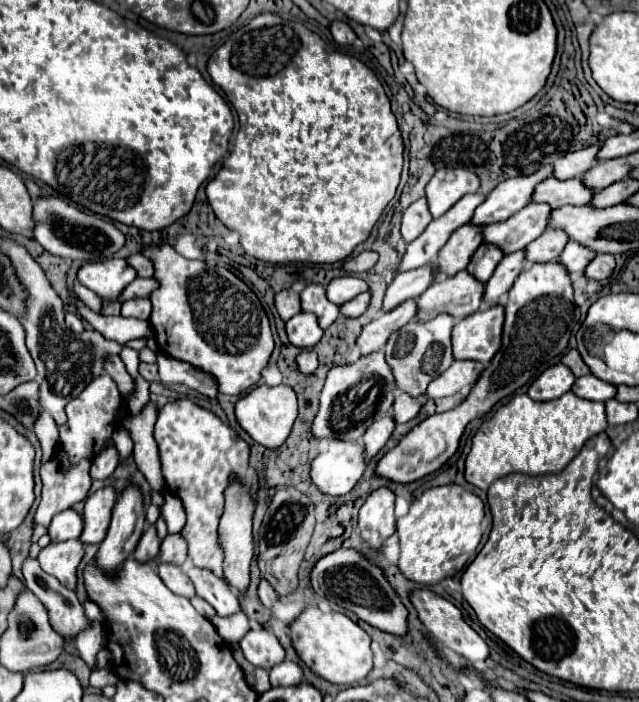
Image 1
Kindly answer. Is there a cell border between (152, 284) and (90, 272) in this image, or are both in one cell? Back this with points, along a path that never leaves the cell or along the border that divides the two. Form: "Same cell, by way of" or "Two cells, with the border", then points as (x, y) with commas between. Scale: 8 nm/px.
Two cells, with the border (118, 301), (120, 299), (121, 293), (125, 290), (125, 287), (127, 287), (129, 283), (132, 283), (135, 279), (138, 278)

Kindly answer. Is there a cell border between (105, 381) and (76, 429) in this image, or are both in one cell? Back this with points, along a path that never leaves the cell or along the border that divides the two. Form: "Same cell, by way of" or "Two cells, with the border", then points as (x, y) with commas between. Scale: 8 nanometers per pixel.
Same cell, by way of (86, 405)

